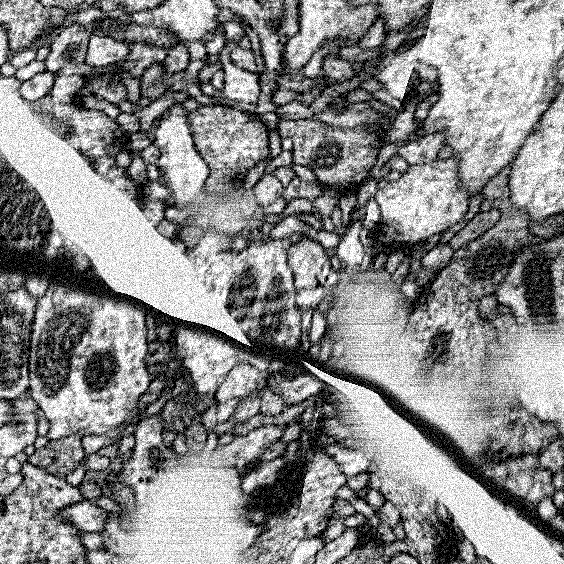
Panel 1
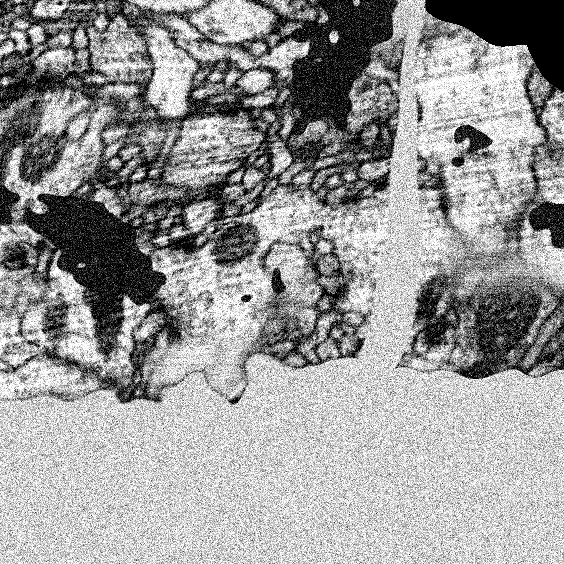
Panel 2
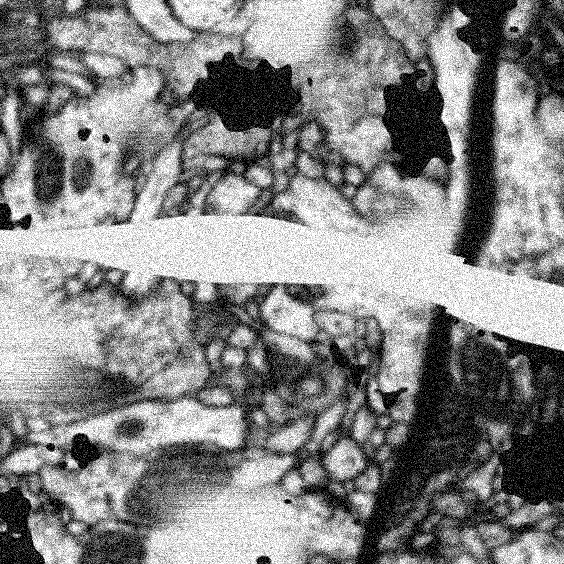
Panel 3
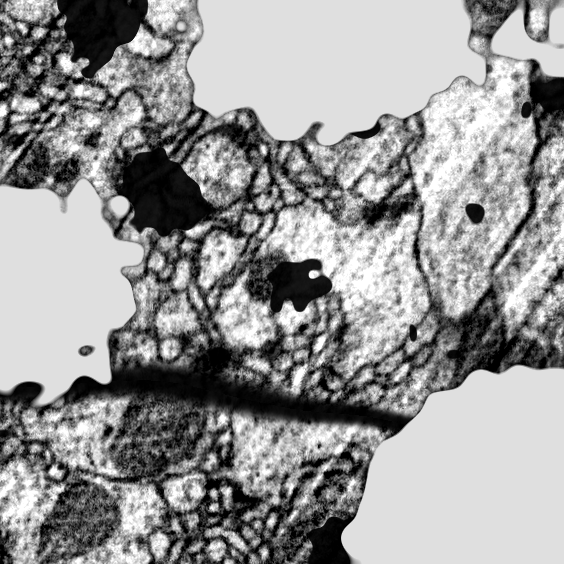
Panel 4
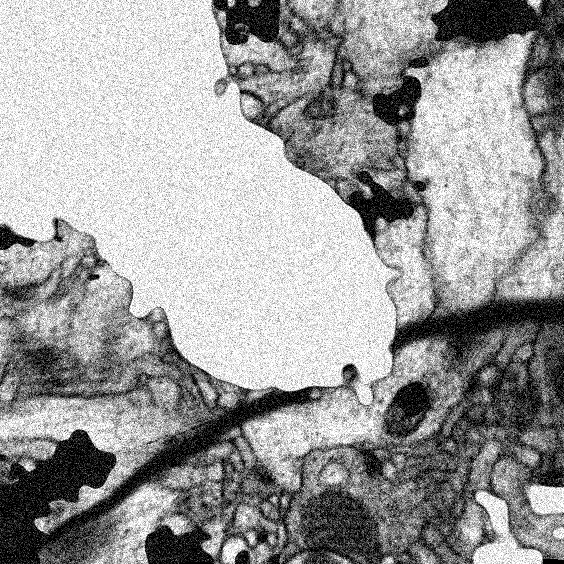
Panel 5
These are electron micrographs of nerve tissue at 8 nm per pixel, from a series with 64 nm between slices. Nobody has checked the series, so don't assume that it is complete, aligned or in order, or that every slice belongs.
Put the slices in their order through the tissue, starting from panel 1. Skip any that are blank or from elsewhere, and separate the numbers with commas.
1, 2, 5, 4, 3

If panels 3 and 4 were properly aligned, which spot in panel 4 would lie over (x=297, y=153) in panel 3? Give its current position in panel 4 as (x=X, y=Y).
(x=282, y=188)

